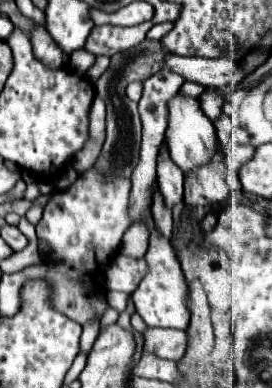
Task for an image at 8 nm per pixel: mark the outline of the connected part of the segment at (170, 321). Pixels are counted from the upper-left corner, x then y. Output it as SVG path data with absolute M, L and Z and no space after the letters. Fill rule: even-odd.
M149 221L151 239L149 249L145 253L145 261L149 265L149 273L143 277L139 287L131 293L131 299L137 307L137 313L143 317L143 321L149 327L175 327L175 329L187 329L189 327L189 309L187 309L187 285L183 279L181 265L169 245L167 239L161 239L155 231L153 221Z

